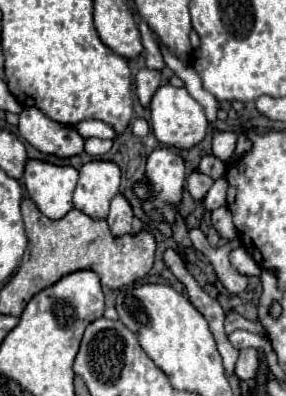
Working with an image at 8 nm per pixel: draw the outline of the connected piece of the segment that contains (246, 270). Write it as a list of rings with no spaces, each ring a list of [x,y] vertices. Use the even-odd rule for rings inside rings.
[[[243,248],[231,252],[231,264],[243,276],[259,276],[261,274],[261,268],[253,262],[253,258],[249,258],[249,254]]]

